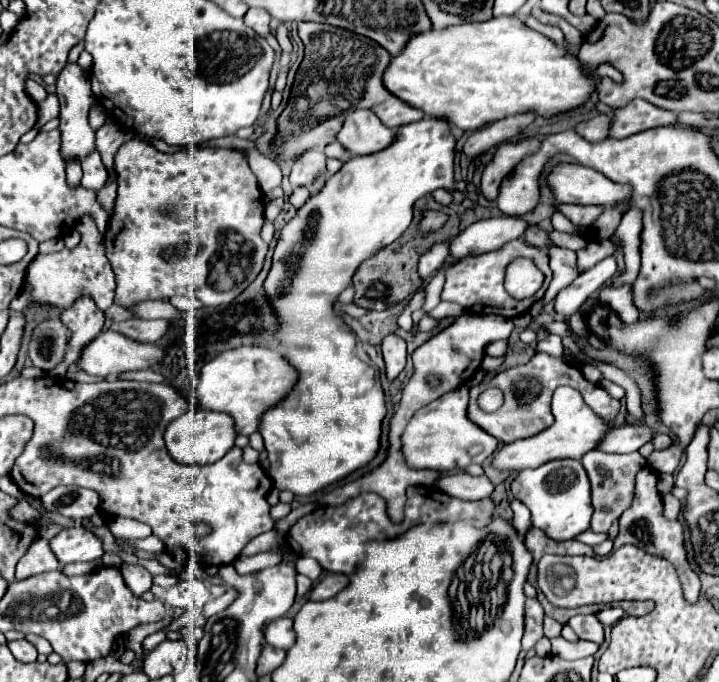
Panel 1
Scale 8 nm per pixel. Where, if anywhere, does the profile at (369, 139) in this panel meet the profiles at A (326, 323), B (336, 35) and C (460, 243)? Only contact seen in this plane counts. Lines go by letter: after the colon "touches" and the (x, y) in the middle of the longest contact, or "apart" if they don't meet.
A: touches (378, 151)
B: touches (369, 111)
C: apart

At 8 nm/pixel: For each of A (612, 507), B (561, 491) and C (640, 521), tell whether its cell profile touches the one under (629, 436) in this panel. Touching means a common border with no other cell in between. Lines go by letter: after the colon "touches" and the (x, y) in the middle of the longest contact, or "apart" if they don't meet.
A: touches (614, 453)
B: apart
C: apart

